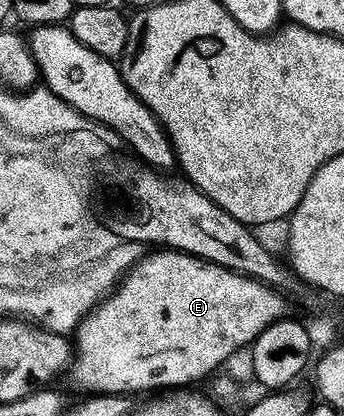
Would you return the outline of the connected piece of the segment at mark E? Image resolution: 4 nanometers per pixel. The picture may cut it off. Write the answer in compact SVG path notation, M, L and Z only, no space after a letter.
M160 248L148 253L123 273L110 294L88 310L74 330L74 357L69 374L72 383L79 389L87 389L83 391L88 394L135 395L138 389L167 391L172 387L194 386L194 381L210 378L218 365L225 364L234 355L235 349L250 346L272 321L281 321L288 316L288 298L254 277L234 273L232 269L202 261L192 253L181 253L178 249Z

